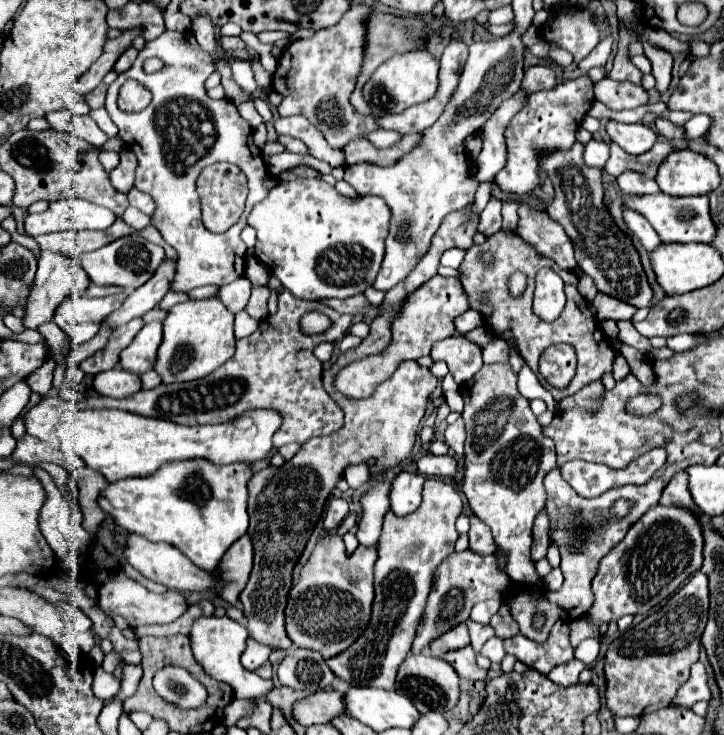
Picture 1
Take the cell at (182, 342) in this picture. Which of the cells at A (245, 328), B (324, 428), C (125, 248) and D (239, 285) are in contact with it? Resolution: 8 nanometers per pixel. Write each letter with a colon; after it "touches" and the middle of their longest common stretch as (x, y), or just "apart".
A: touches (233, 328)
B: touches (205, 375)
C: apart
D: touches (225, 305)

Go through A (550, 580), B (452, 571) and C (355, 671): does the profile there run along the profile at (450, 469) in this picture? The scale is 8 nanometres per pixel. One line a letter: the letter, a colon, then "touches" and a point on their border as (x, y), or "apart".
A: apart
B: apart
C: touches (439, 477)

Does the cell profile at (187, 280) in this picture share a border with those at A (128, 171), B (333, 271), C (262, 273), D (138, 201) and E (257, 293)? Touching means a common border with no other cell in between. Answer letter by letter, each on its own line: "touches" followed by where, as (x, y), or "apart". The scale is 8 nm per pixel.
A: touches (136, 164)
B: touches (254, 206)
C: touches (244, 264)
D: touches (150, 195)
E: apart

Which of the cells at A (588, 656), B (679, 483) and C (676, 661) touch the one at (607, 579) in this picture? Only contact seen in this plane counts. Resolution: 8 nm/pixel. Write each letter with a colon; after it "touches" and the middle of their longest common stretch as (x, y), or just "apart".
A: apart
B: touches (679, 506)
C: touches (679, 587)

